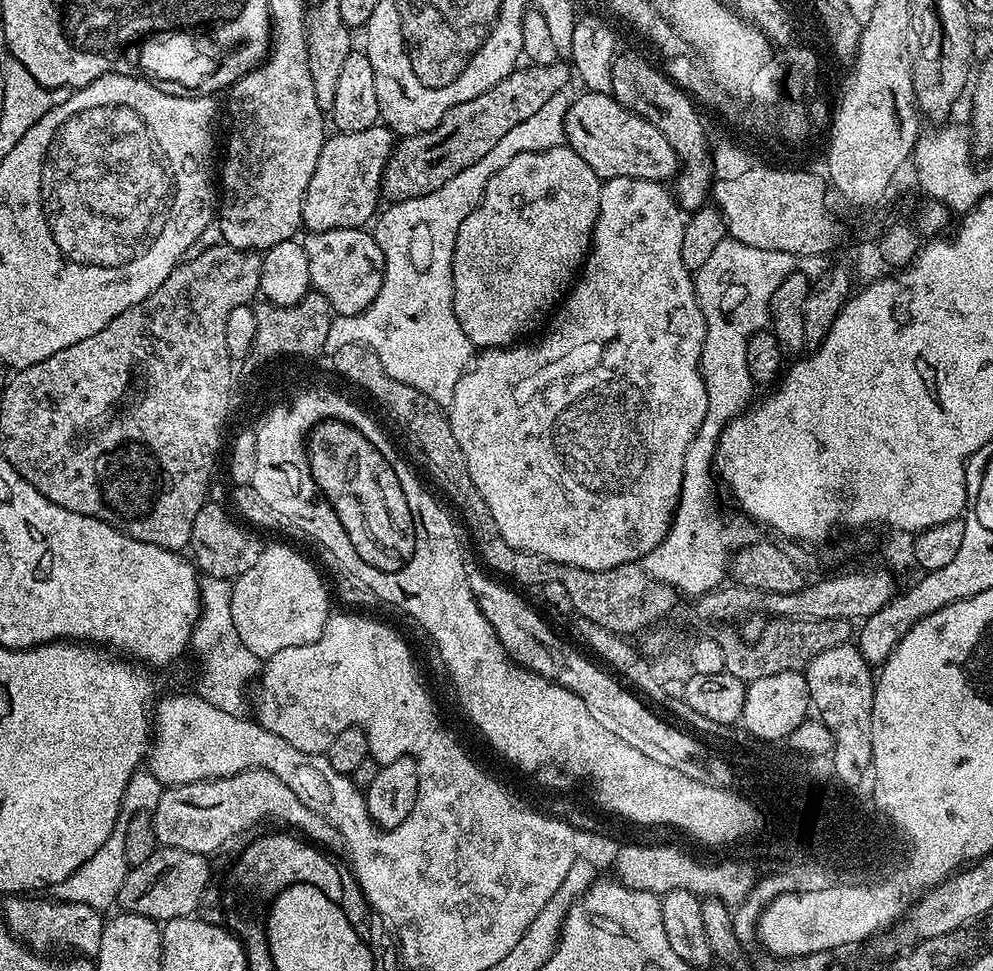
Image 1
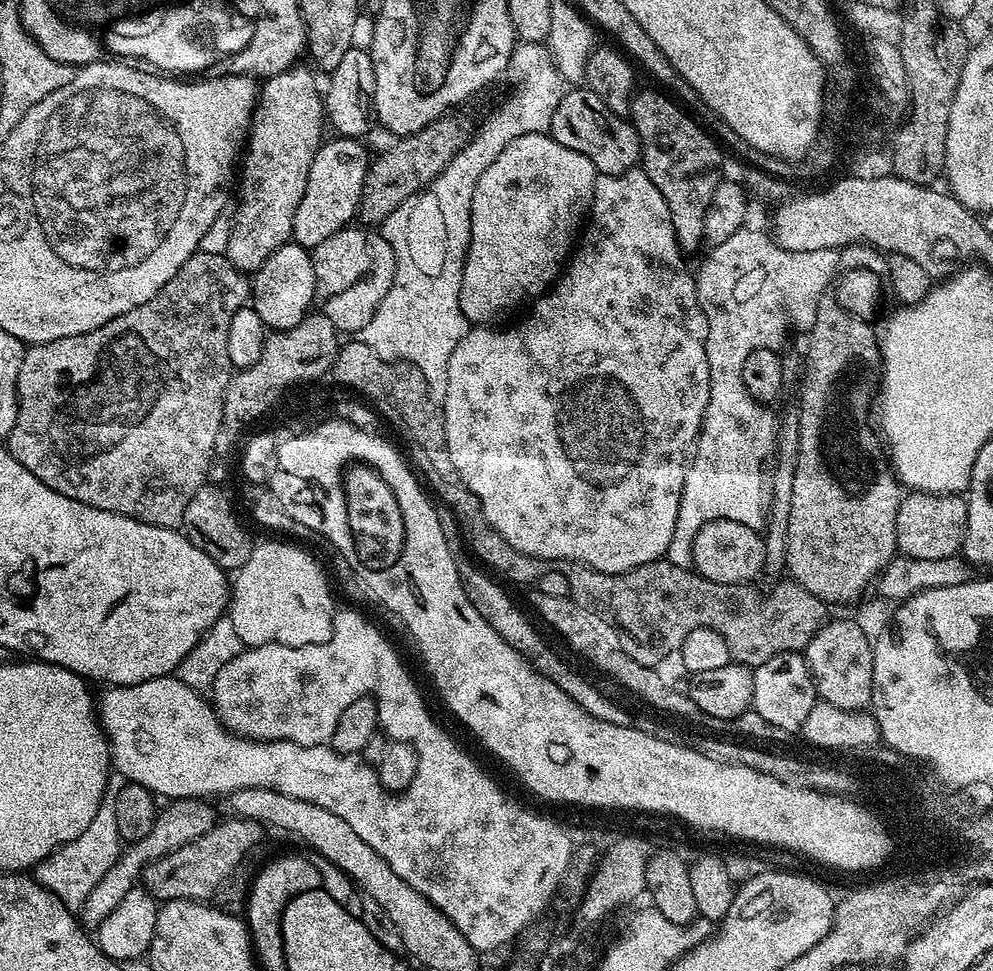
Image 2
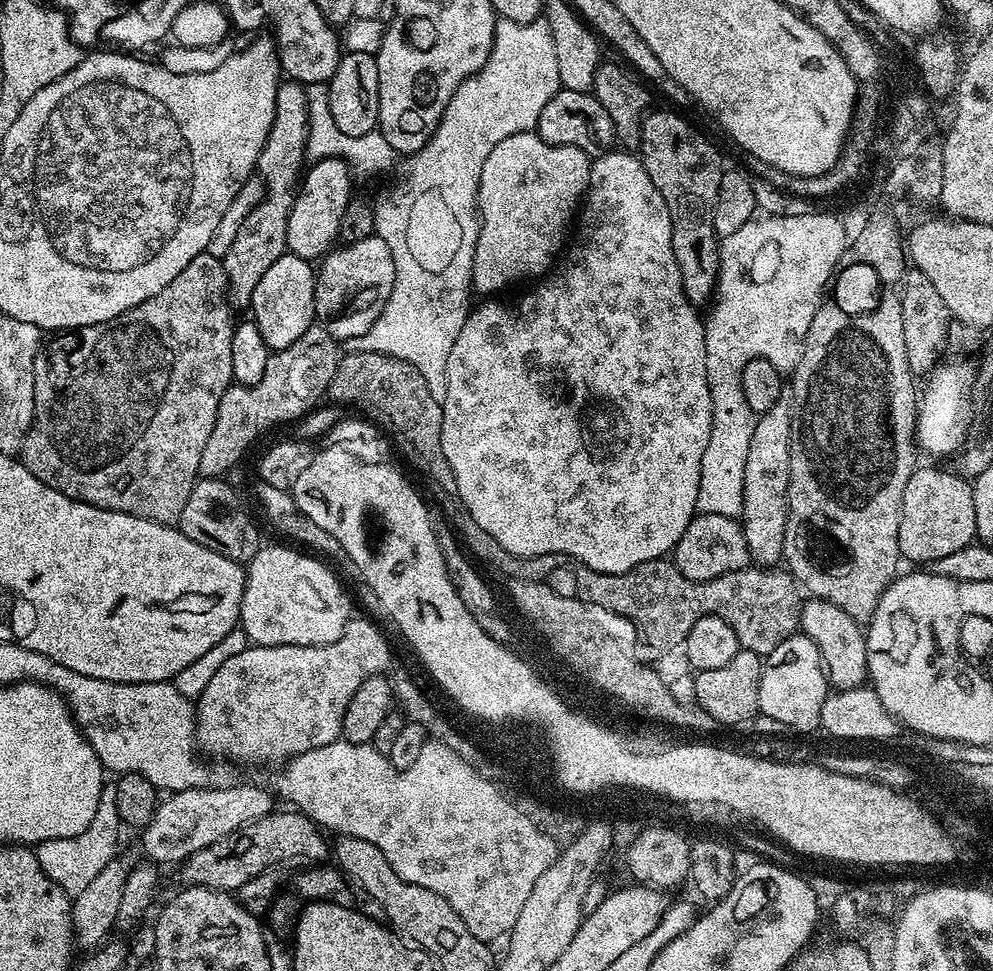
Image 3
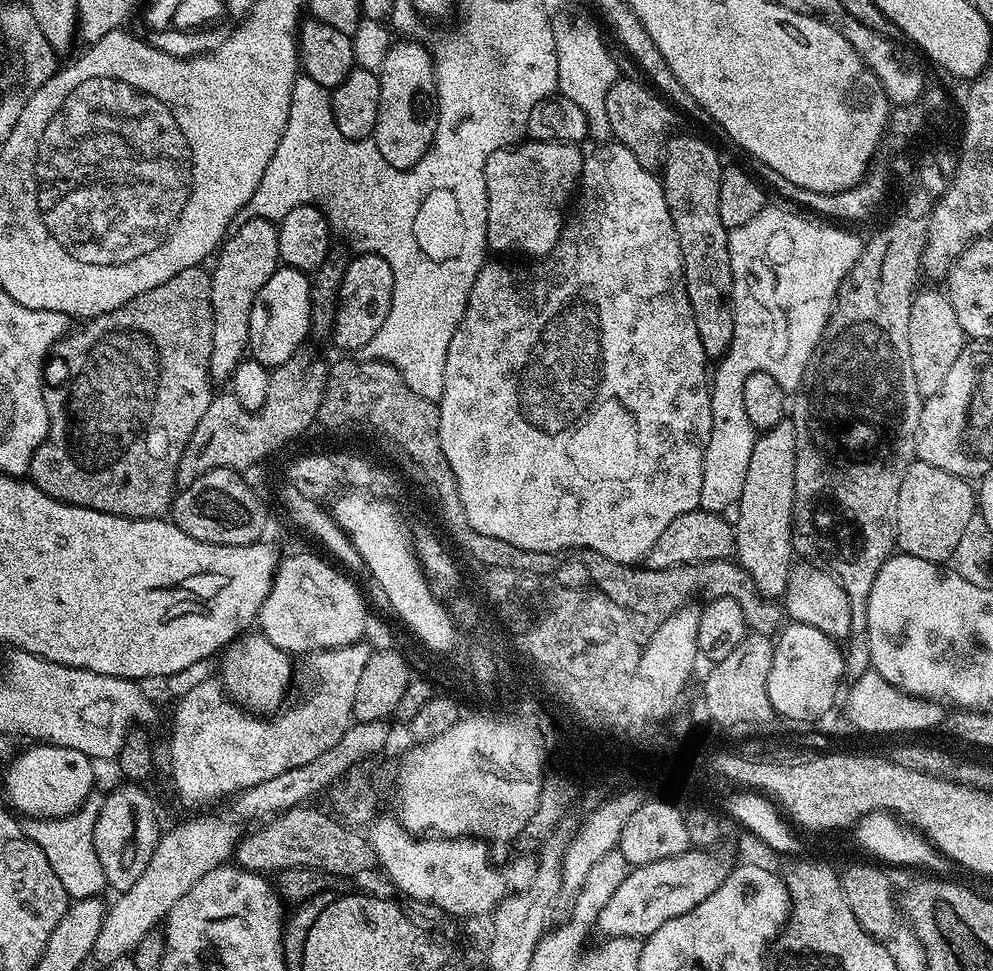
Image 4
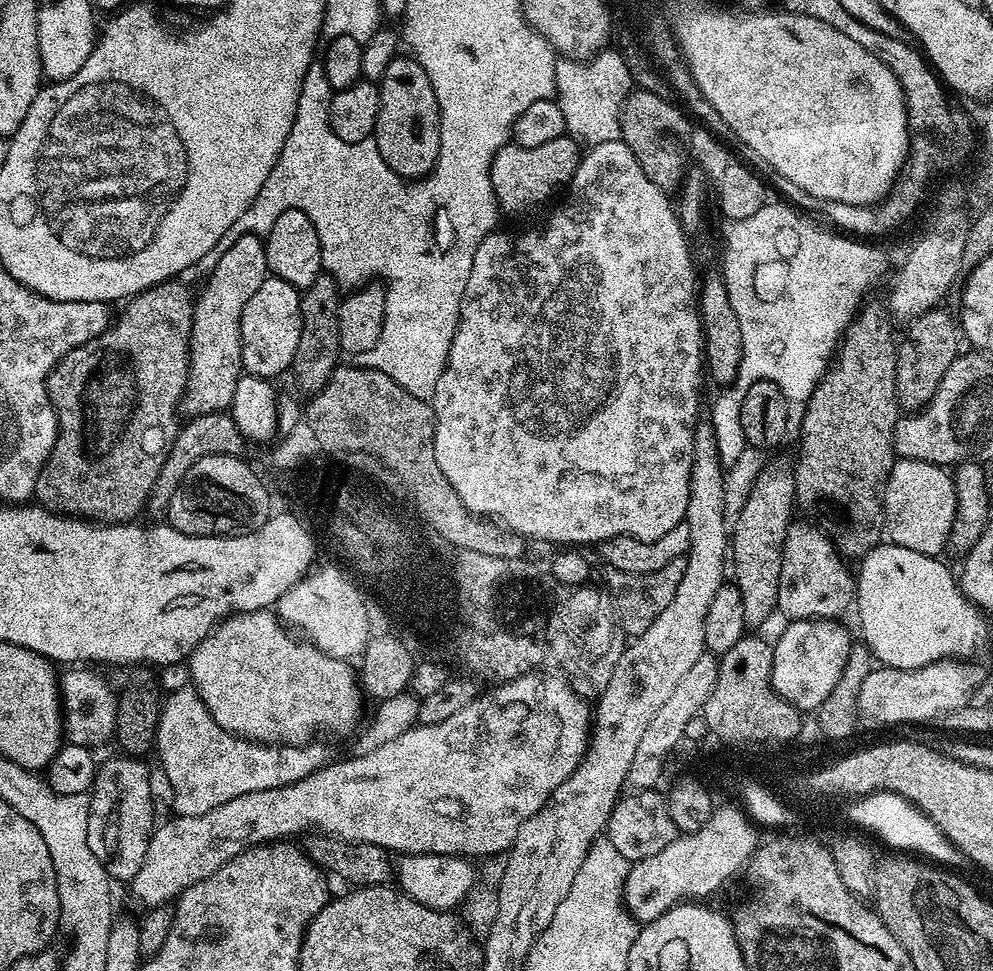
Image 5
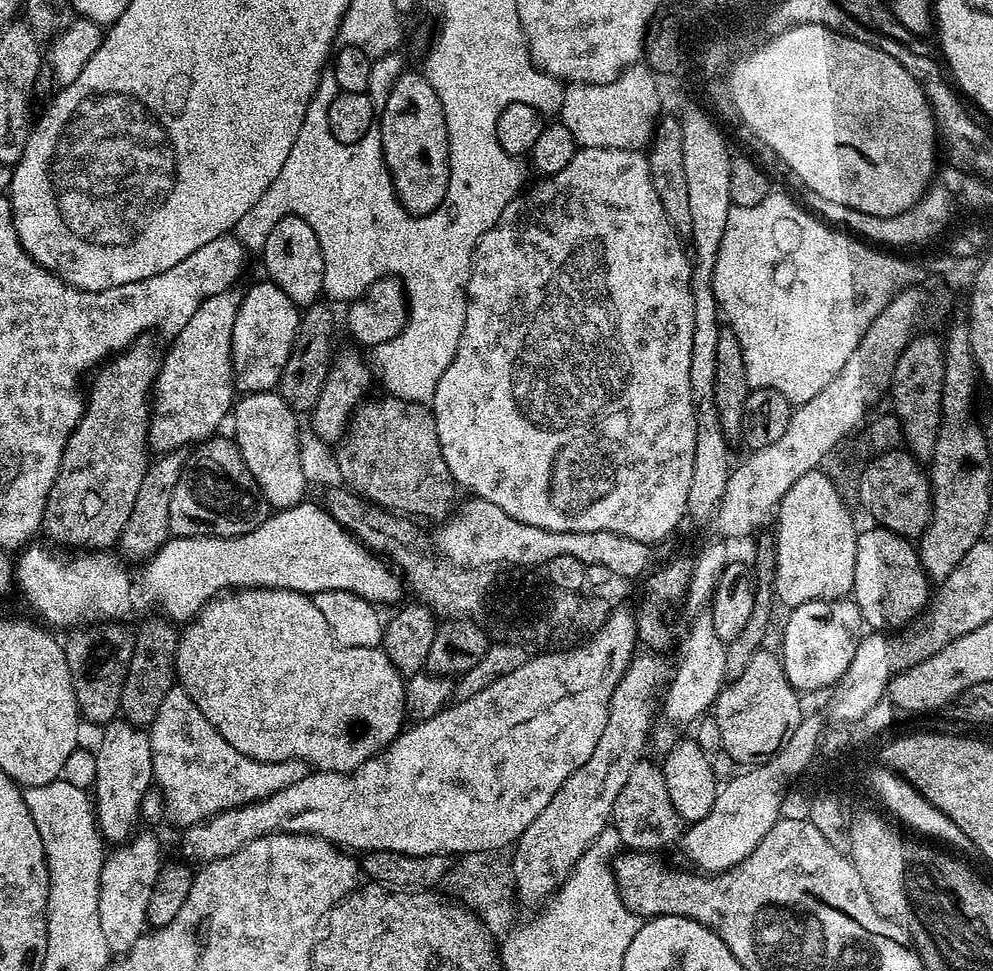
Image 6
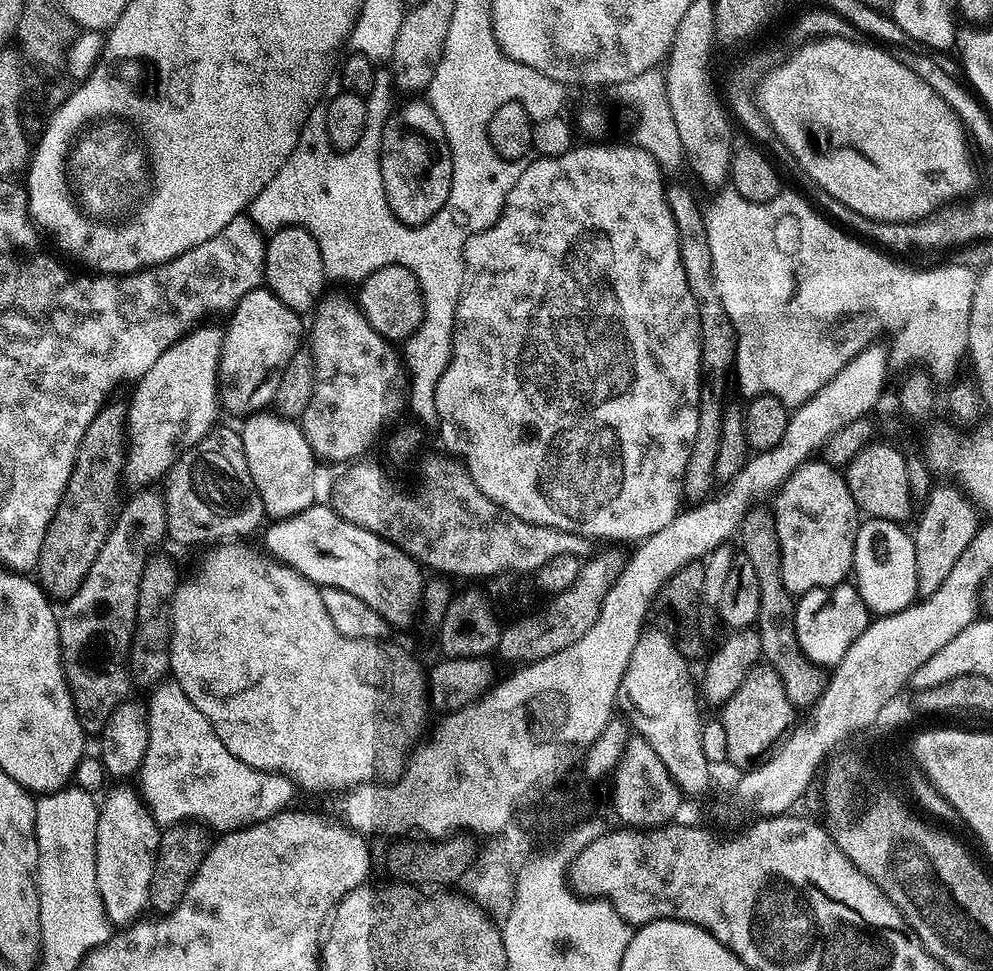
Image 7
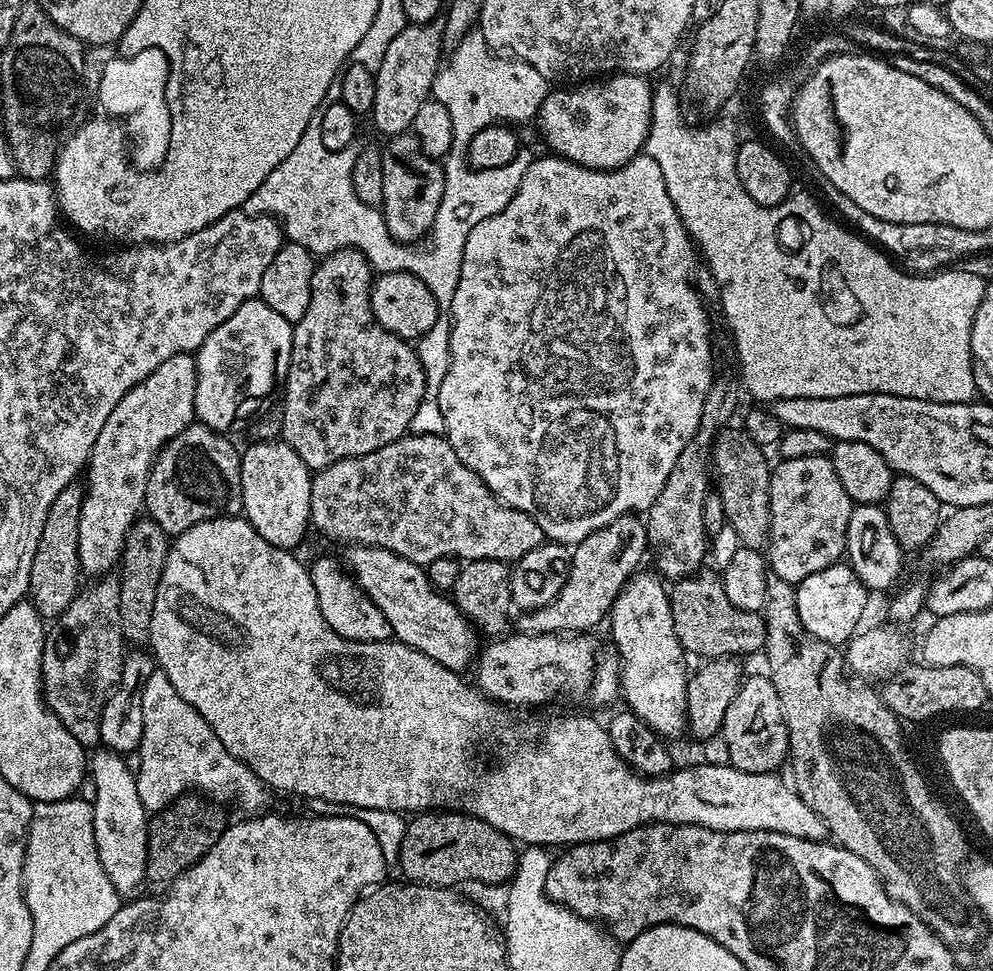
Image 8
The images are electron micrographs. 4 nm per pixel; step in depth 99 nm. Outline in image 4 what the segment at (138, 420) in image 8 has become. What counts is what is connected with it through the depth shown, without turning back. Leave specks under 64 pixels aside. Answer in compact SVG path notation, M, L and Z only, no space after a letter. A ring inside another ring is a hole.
M255 219L239 225L225 239L215 257L215 260L217 259L216 269L213 267L210 272L212 278L210 286L210 302L212 303L210 375L213 381L227 381L248 352L250 310L254 306L254 298L258 298L258 290L262 290L262 286L270 282L270 278L276 273L280 264L276 230L277 225L271 220Z

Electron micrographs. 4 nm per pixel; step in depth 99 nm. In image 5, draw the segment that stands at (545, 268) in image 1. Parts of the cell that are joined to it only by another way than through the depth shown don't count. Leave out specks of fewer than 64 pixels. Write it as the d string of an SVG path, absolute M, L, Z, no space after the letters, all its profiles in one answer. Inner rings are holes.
M567 134L542 146L522 146L515 142L505 144L494 161L494 183L499 207L508 212L528 212L546 203L556 191L559 193L570 183L580 165L581 155L581 145Z

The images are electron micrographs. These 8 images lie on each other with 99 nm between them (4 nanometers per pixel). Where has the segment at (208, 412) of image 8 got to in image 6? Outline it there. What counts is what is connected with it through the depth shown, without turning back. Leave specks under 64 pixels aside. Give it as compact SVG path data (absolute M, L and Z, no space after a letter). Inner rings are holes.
M261 279L261 284L256 284L247 293L240 297L238 318L234 318L234 334L232 335L232 378L237 393L271 392L280 383L282 366L286 366L286 358L290 358L290 350L294 342L294 334L300 325L301 309L271 280Z

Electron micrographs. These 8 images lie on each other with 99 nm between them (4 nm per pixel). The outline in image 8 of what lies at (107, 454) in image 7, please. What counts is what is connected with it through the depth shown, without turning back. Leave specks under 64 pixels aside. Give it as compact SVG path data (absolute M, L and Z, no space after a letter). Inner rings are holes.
M73 482L64 487L58 498L54 498L50 514L46 514L46 526L42 526L42 538L38 538L38 550L34 550L34 562L30 562L30 603L48 622L55 621L67 610L82 587L78 558L78 520L82 514L84 489L83 483Z

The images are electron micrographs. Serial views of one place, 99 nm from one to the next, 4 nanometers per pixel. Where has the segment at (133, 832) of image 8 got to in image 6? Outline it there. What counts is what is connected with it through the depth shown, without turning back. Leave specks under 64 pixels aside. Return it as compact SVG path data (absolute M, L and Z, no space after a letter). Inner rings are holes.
M139 832L115 845L107 853L102 866L98 922L102 922L102 934L106 937L106 946L112 954L130 951L134 942L138 942L138 938L144 935L148 922L146 905L150 902L150 890L154 890L154 882L162 867L159 842L150 833Z

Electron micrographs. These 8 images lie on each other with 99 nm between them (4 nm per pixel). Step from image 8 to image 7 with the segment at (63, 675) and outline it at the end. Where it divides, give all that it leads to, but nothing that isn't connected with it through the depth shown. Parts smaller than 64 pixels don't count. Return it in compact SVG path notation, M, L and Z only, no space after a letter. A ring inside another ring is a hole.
M156 490L133 491L132 497L121 508L119 505L111 521L108 536L98 550L98 558L94 558L94 566L90 566L86 578L82 578L82 586L78 586L78 590L70 599L63 601L58 612L60 665L64 668L64 678L68 683L69 693L72 695L78 722L84 733L92 738L99 737L110 714L114 714L117 706L130 696L128 692L128 684L130 685L128 651L135 628L139 580L142 578L143 567L148 560L150 550L156 548L154 546L160 539L162 541L165 539L168 530L163 497L159 491L152 491Z

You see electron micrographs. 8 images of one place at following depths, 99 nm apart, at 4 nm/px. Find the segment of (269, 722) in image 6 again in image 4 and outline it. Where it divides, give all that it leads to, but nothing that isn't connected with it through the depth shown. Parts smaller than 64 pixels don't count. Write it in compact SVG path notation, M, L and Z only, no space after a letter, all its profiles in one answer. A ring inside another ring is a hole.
M262 634L248 635L241 635L223 649L220 664L218 660L218 679L228 697L241 708L253 714L272 714L285 703L284 695L292 680L293 657Z

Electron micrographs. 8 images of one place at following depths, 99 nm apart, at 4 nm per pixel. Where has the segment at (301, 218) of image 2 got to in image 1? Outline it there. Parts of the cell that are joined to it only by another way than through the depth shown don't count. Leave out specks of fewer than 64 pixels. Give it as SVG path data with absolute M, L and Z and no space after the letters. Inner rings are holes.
M380 122L366 130L329 135L322 146L322 154L318 154L318 166L306 190L302 206L303 227L308 228L309 233L364 228L367 220L371 221L377 215L376 203L382 200L382 174L393 147L392 129Z

